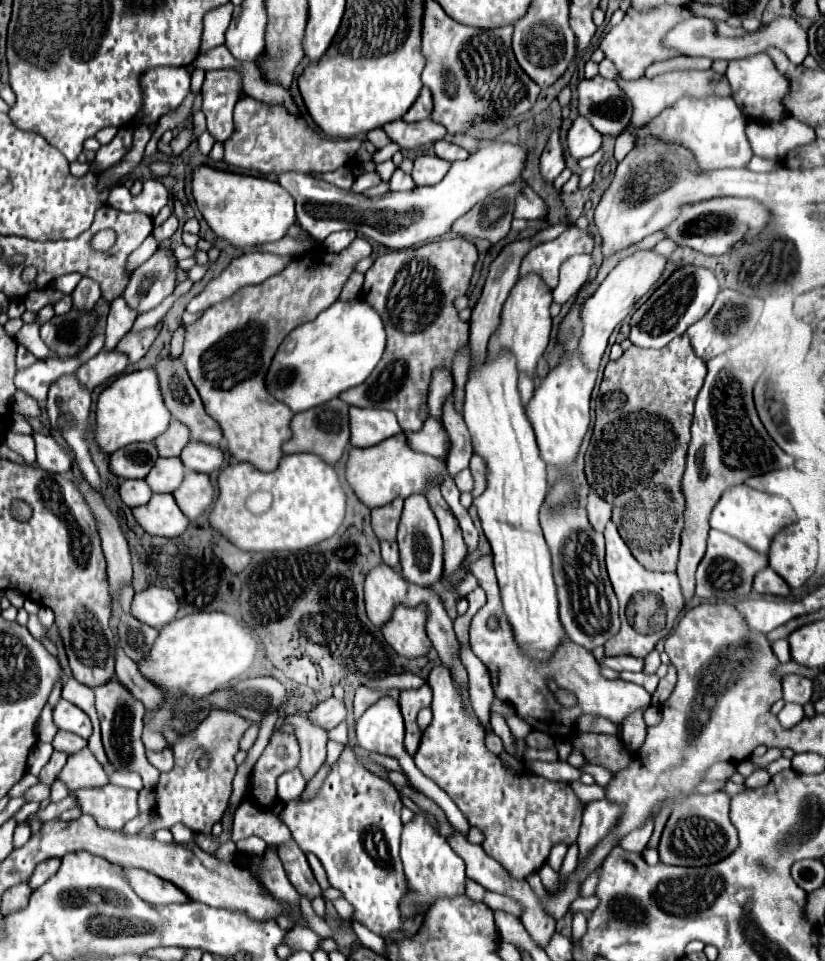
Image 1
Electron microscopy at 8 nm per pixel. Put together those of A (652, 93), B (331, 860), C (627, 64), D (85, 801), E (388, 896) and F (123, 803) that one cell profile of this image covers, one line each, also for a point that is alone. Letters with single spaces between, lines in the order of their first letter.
A
B E
C
D F

